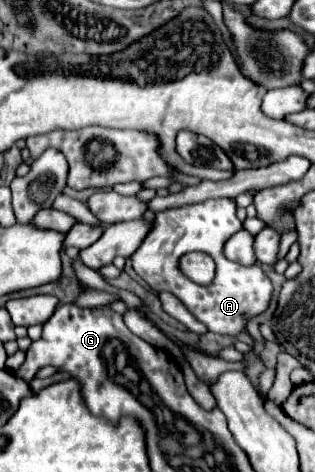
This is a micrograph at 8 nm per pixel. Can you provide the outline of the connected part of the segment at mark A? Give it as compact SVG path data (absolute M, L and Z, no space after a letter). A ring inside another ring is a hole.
M230 198L206 200L200 204L170 208L166 212L158 212L148 236L140 244L140 248L132 254L132 266L136 274L154 290L168 290L202 322L210 332L236 336L240 334L248 320L268 308L272 296L272 284L262 272L260 266L242 266L224 258L222 248L224 242L242 228L242 222L236 216L236 202ZM200 250L210 254L216 260L216 278L208 286L198 286L188 280L178 270L178 258L186 252Z

